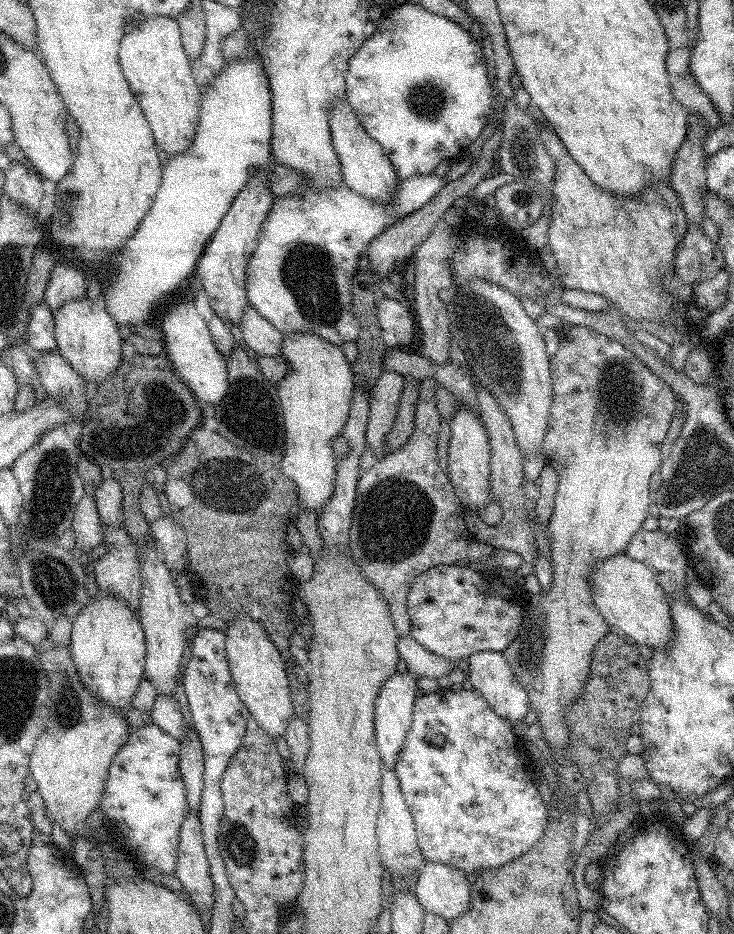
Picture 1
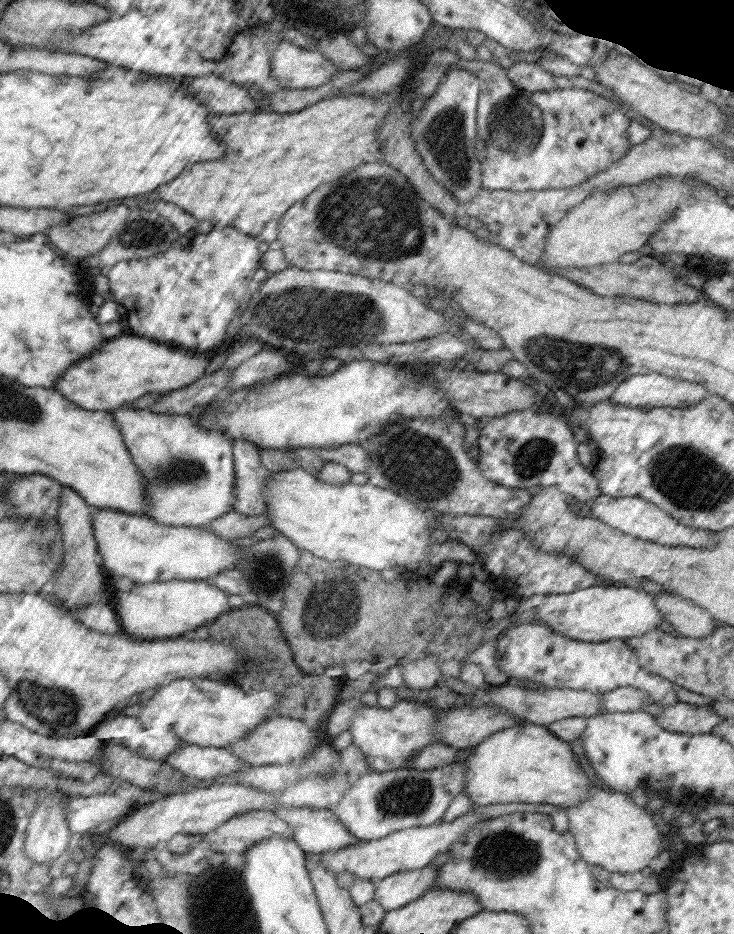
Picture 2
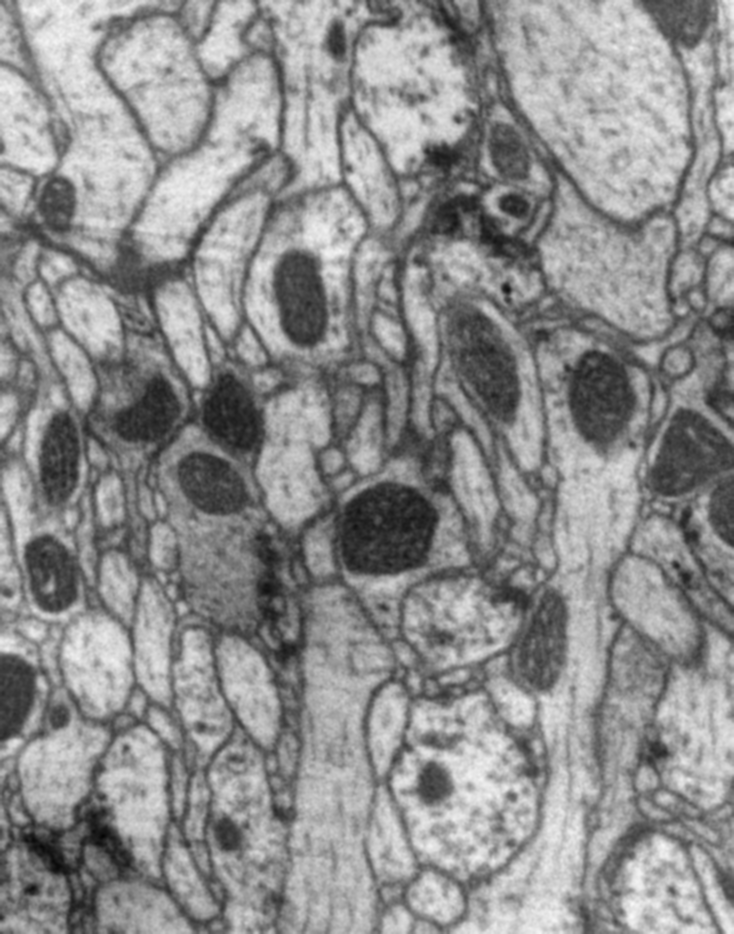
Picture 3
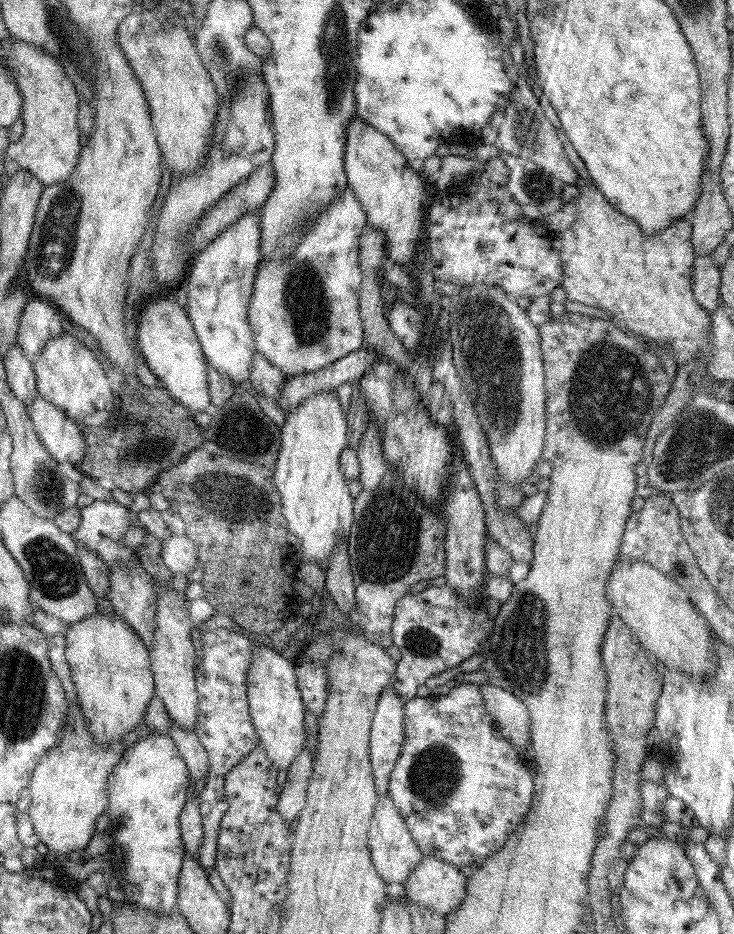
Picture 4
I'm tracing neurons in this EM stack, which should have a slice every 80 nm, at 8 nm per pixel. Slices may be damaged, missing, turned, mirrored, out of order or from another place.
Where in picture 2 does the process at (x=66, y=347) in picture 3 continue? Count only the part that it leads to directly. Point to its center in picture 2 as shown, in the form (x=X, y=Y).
(x=280, y=739)

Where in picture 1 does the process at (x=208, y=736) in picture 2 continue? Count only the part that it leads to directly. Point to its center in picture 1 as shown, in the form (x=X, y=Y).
(x=87, y=339)

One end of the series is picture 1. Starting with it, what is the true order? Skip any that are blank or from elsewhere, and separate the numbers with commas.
1, 3, 4, 2

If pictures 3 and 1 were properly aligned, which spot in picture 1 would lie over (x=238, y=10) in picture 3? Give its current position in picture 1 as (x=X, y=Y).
(x=225, y=28)

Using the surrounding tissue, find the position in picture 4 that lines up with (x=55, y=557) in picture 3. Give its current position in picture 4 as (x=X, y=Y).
(x=52, y=556)

